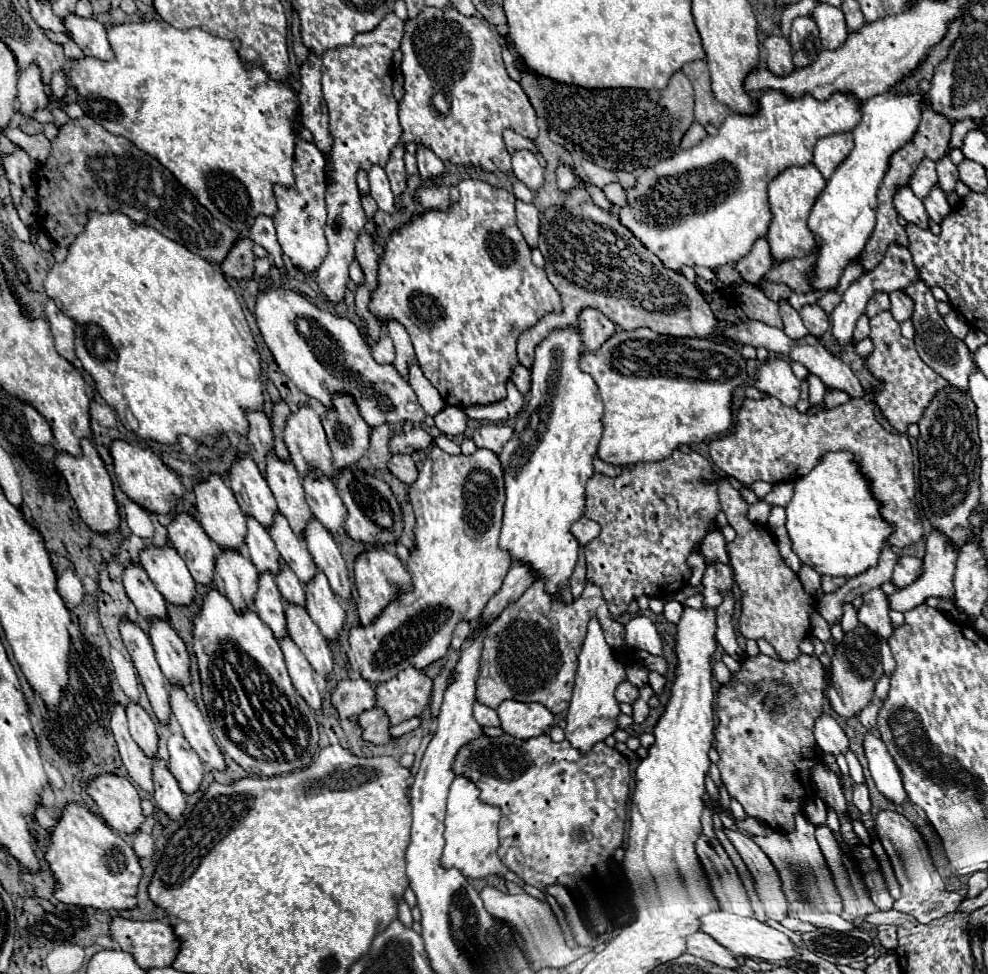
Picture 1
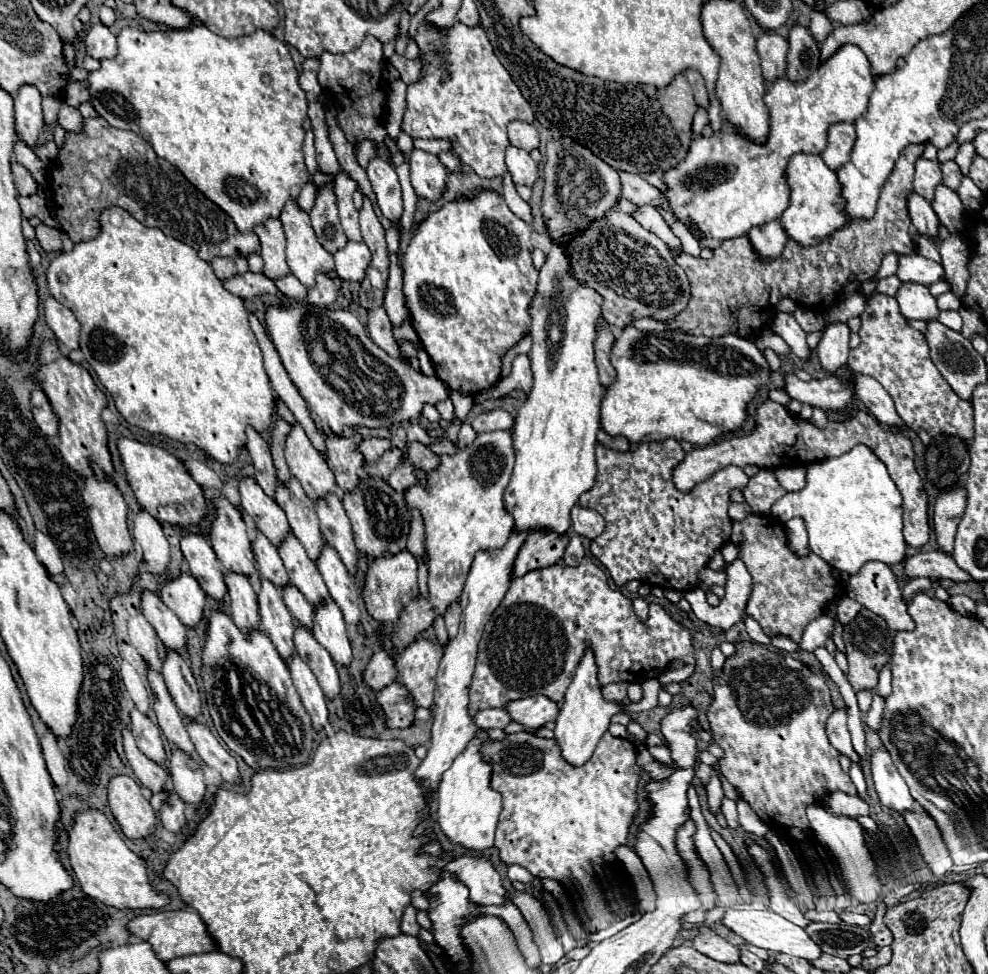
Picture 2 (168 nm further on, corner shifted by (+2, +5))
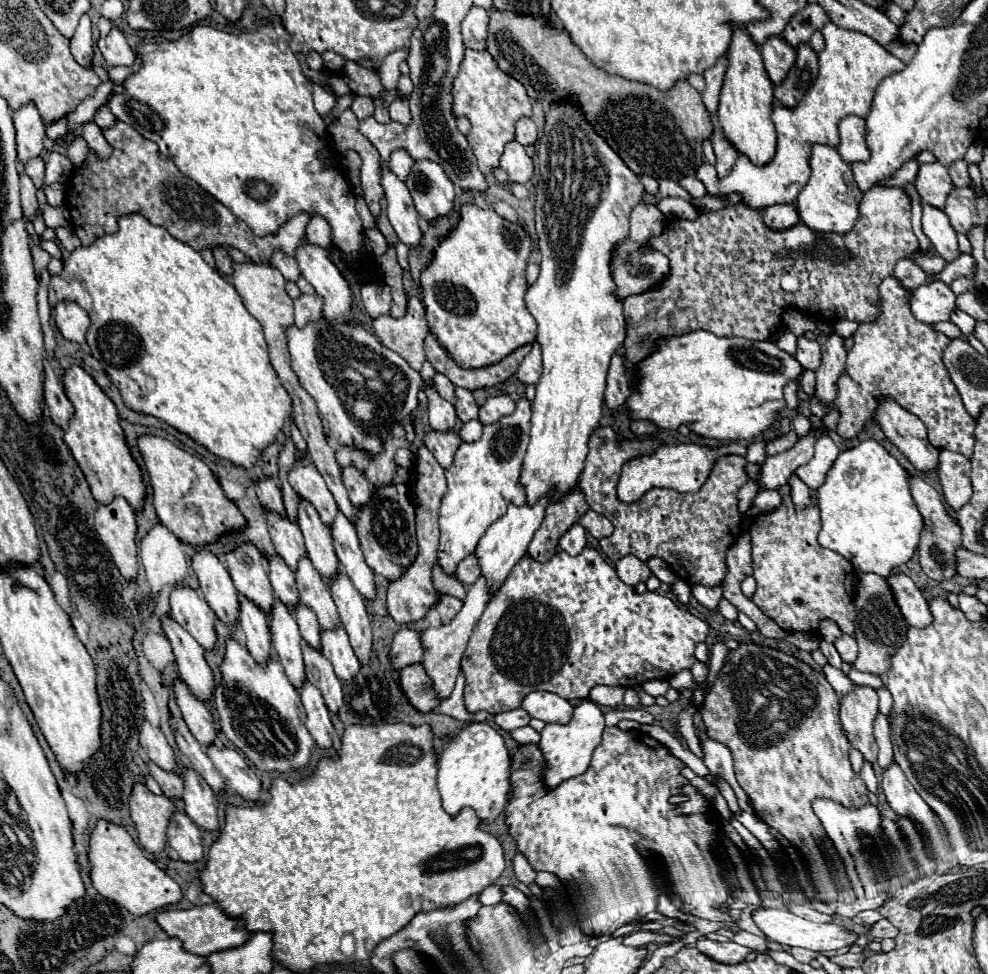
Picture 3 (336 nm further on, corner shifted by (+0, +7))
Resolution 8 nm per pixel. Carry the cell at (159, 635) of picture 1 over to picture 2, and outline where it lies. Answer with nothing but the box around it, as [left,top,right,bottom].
[162,652,200,720]

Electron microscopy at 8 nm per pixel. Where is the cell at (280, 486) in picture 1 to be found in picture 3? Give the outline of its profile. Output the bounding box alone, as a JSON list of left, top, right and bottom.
[296,498,340,582]

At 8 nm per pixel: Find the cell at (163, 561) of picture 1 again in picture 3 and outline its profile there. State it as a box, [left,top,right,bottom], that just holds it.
[170,586,216,650]

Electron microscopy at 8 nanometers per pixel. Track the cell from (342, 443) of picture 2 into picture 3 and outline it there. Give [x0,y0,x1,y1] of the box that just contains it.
[342,466,372,508]

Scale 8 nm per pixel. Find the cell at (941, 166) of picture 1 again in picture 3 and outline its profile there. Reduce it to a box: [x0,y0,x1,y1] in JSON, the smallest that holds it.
[950,160,970,186]

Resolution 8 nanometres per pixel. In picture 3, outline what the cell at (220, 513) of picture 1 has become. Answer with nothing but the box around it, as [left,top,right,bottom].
[222,542,274,614]

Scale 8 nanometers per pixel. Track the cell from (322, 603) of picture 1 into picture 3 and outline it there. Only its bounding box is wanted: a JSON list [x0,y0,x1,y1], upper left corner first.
[322,624,360,680]

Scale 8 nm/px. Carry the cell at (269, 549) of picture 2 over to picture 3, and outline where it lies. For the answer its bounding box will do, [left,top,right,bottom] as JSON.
[268,554,298,606]

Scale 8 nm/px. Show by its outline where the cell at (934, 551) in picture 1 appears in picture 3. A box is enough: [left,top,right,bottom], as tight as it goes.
[938,450,972,510]

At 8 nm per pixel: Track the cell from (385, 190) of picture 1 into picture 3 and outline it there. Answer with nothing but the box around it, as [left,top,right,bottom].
[380,164,422,246]

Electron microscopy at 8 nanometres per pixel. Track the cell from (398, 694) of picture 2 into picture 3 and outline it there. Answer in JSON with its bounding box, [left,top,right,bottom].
[398,664,440,714]

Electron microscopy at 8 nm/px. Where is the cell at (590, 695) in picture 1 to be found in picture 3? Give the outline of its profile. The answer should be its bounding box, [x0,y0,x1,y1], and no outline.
[538,698,606,788]

